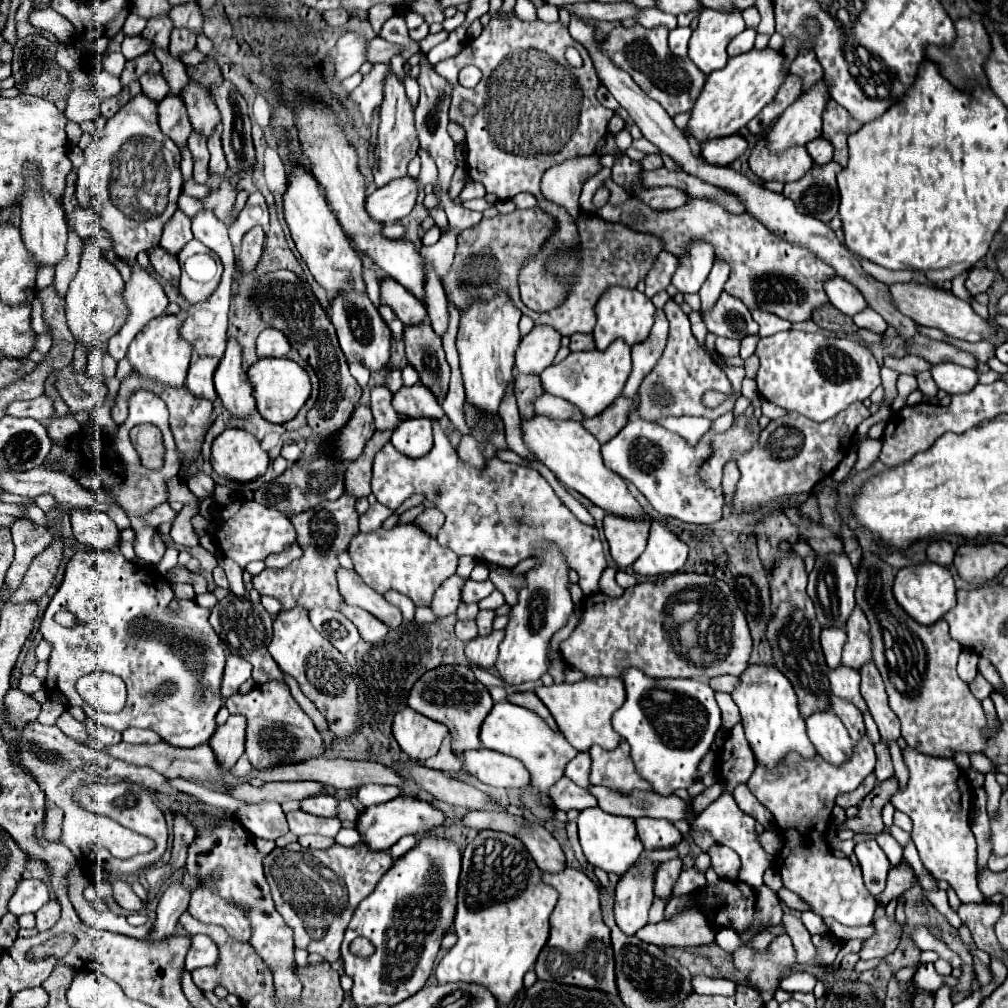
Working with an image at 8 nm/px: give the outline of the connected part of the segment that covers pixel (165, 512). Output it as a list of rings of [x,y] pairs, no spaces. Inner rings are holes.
[[[162,503],[150,515],[146,515],[146,521],[154,527],[158,527],[160,523],[172,523],[174,519],[176,519],[176,511],[172,511],[172,507],[168,503]]]

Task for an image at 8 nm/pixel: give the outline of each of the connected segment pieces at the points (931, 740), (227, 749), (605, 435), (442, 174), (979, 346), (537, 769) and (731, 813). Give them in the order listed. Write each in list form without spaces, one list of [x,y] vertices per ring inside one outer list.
[[[874,551],[862,553],[856,575],[856,605],[870,621],[870,639],[874,643],[872,661],[884,679],[890,709],[902,721],[902,737],[906,743],[920,753],[936,757],[952,757],[954,751],[984,751],[984,709],[956,673],[956,661],[962,645],[950,639],[948,623],[944,619],[938,619],[938,623],[930,627],[914,623],[914,619],[910,619],[894,599],[894,569]]]
[[[230,715],[224,725],[218,725],[210,737],[210,747],[218,755],[218,761],[224,769],[232,769],[238,757],[244,753],[246,741],[246,717]]]
[[[618,397],[610,407],[606,407],[606,411],[602,411],[602,415],[596,415],[594,419],[582,421],[582,425],[584,425],[600,443],[606,443],[606,441],[610,441],[614,435],[618,435],[618,431],[628,423],[628,413],[630,413],[632,405],[634,405],[632,399]]]
[[[422,55],[420,67],[422,67],[422,73],[418,77],[420,101],[418,101],[418,107],[414,111],[414,123],[416,123],[416,131],[418,131],[418,141],[420,141],[420,149],[424,149],[436,161],[440,187],[442,189],[448,189],[450,177],[452,177],[452,173],[456,169],[456,157],[454,157],[456,145],[454,145],[452,137],[446,131],[446,125],[448,125],[448,109],[450,109],[450,95],[452,95],[450,89],[452,87],[448,85],[448,81],[444,77],[438,77],[434,73],[434,67],[428,63],[426,55]]]
[[[948,337],[946,343],[973,354],[980,362],[986,363],[995,354],[995,347],[987,341],[970,343],[953,337]]]
[[[510,701],[494,703],[492,711],[486,715],[480,727],[480,743],[486,749],[494,749],[504,755],[512,755],[524,763],[524,767],[532,775],[532,787],[536,791],[548,791],[558,779],[564,777],[564,769],[578,755],[578,751],[560,735],[560,731],[552,731],[536,713],[512,705]]]
[[[724,791],[720,795],[720,799],[716,803],[712,803],[706,811],[702,811],[694,821],[692,821],[692,827],[696,831],[710,831],[712,837],[716,839],[716,843],[720,845],[726,845],[730,849],[734,849],[738,855],[740,855],[740,861],[742,861],[742,869],[740,869],[740,875],[738,879],[754,889],[758,889],[762,885],[762,875],[764,871],[772,865],[772,855],[768,855],[760,843],[758,843],[758,833],[756,833],[756,821],[746,815],[734,801],[732,793]]]

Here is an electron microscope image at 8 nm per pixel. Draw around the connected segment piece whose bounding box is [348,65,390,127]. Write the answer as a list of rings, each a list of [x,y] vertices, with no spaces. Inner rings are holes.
[[[374,65],[374,69],[368,75],[364,75],[362,83],[348,97],[360,107],[368,127],[372,115],[366,115],[366,111],[374,111],[374,107],[382,103],[382,87],[386,83],[386,71],[390,71],[390,65]]]

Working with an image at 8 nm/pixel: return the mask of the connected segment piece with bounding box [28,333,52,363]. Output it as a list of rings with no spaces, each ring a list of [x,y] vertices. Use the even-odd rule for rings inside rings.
[[[38,333],[36,335],[36,349],[28,355],[30,359],[34,359],[36,363],[40,363],[46,355],[48,355],[48,351],[50,351],[50,345],[52,345],[52,339],[48,337],[48,335],[42,335],[42,333]]]

